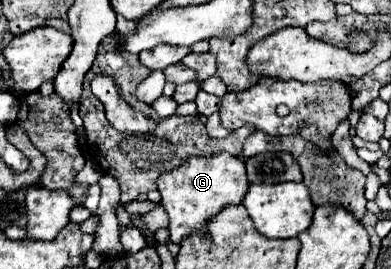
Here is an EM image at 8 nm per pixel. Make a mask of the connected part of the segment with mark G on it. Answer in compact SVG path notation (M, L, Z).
M223 152L211 156L190 156L185 164L177 170L165 172L157 178L157 190L161 194L161 206L169 214L169 232L171 242L179 244L183 236L205 230L207 220L217 214L227 204L241 204L247 194L247 176L245 176L245 162L233 162L229 153Z

